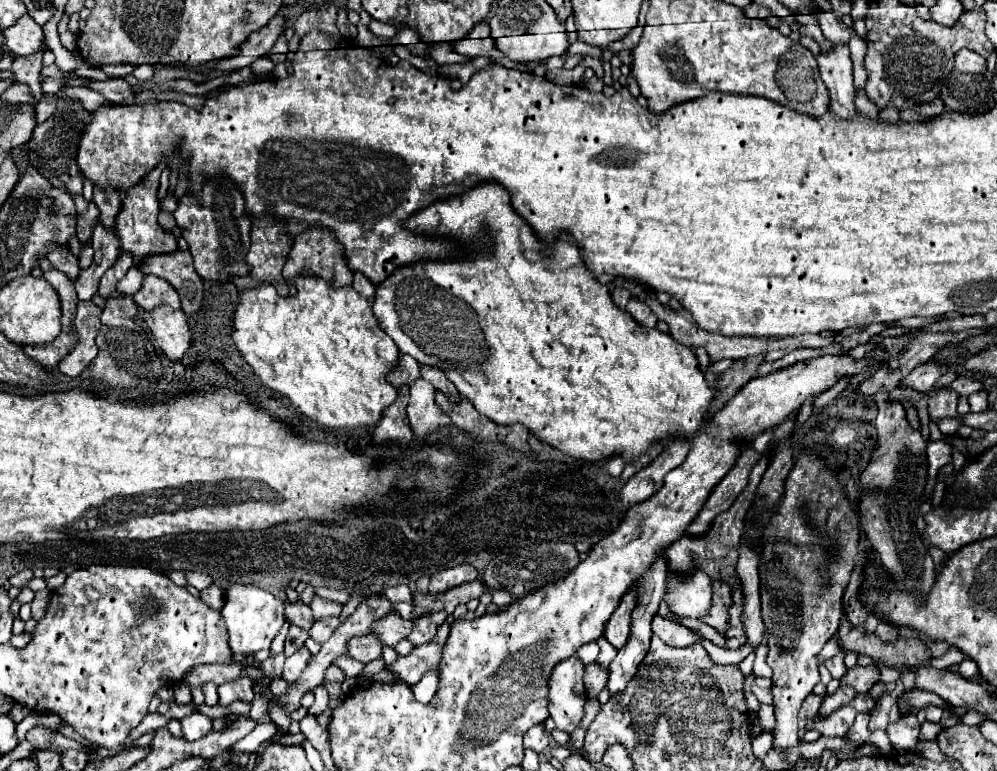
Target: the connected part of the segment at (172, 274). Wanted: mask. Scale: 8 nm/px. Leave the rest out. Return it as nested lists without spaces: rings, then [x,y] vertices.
[[[188,250],[168,252],[164,256],[150,256],[148,260],[142,260],[138,268],[144,274],[154,274],[168,280],[180,294],[182,310],[186,314],[194,314],[202,308],[204,288],[200,276],[194,270],[194,262]]]

